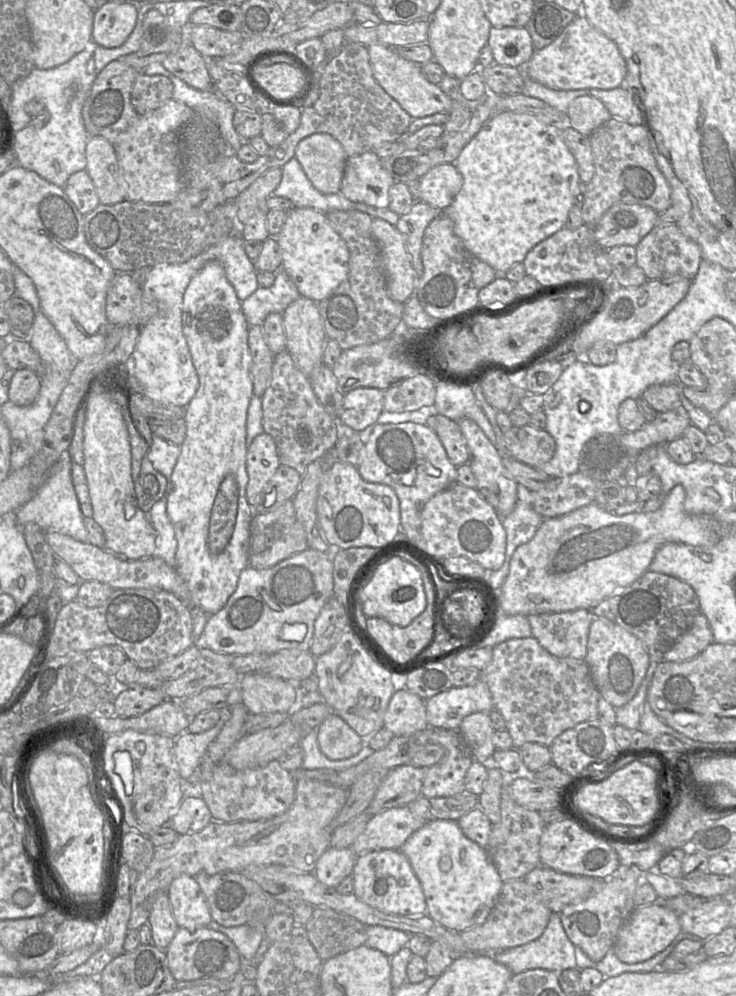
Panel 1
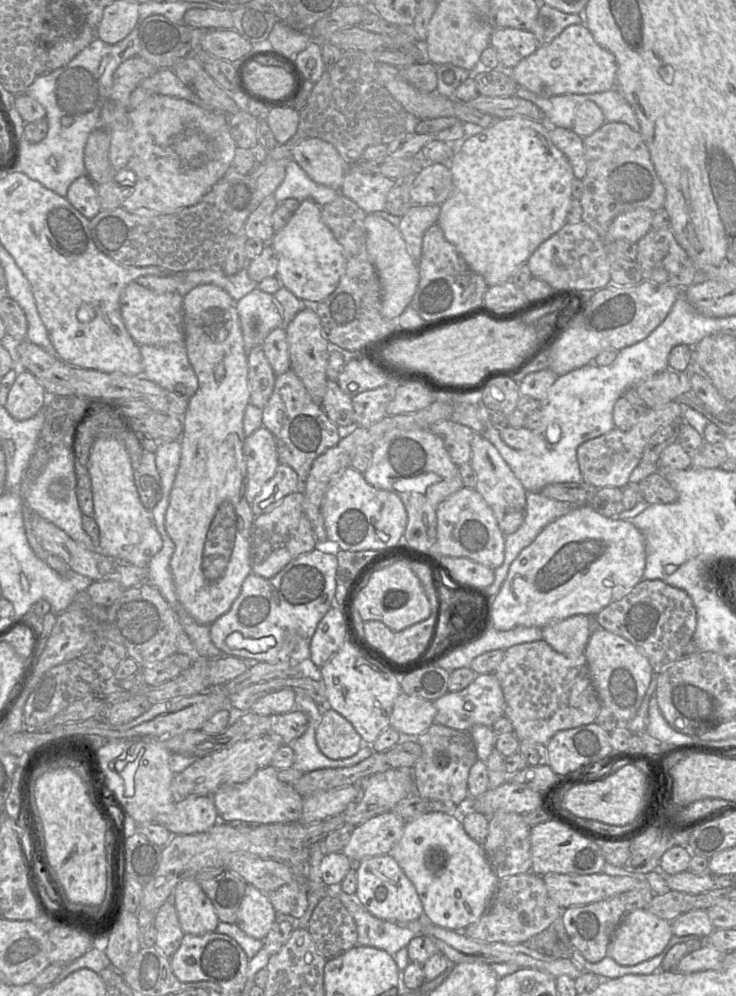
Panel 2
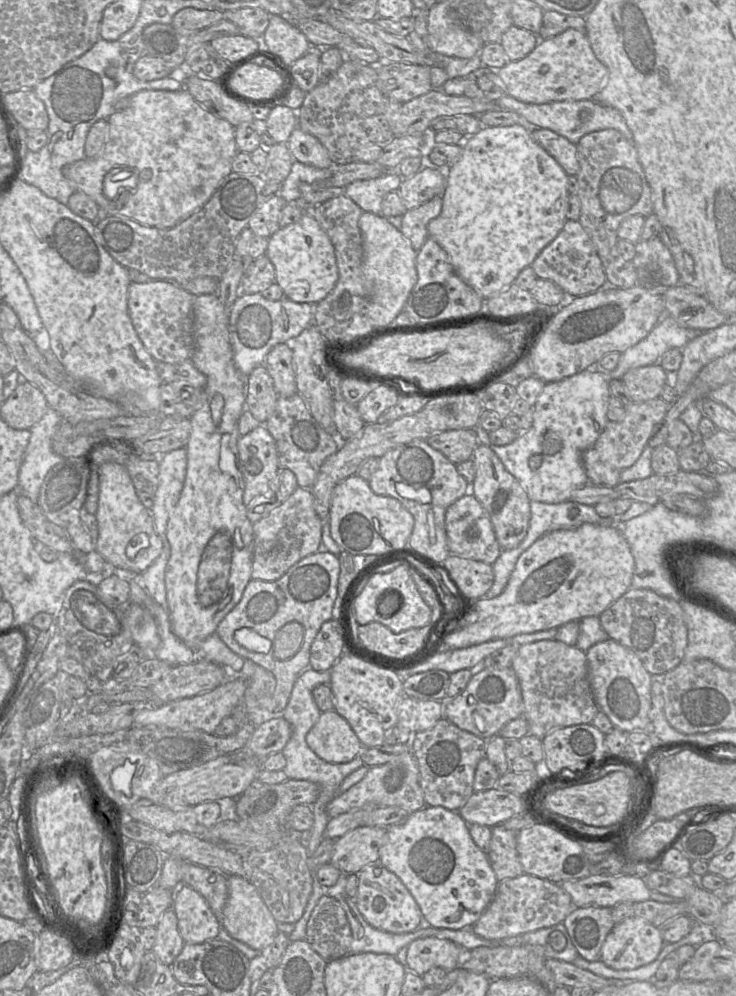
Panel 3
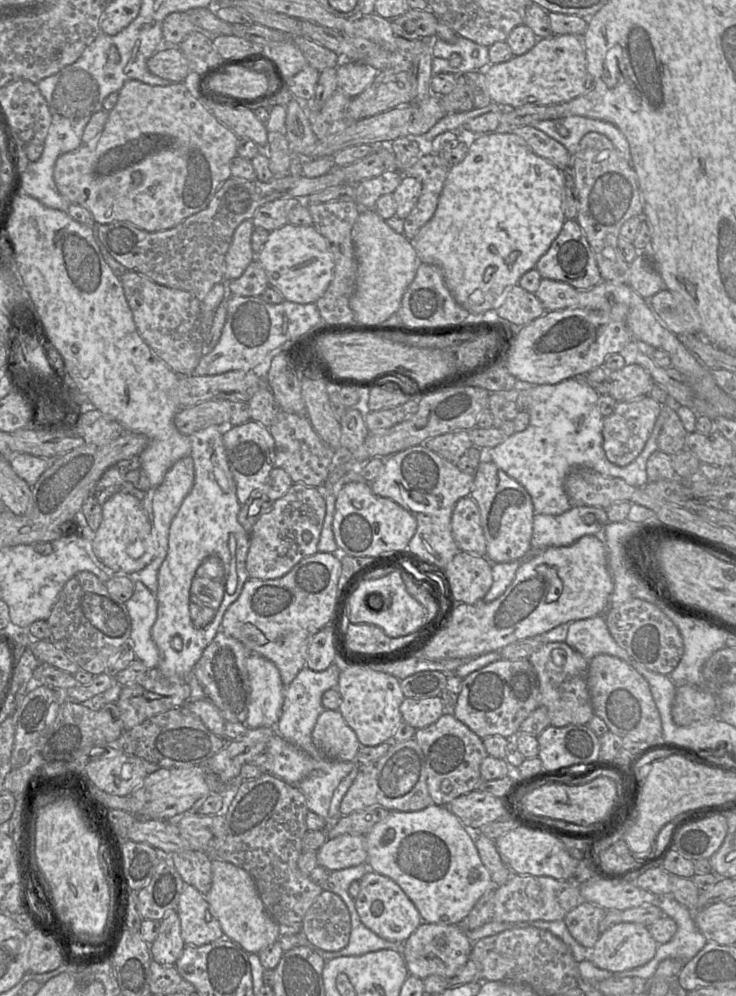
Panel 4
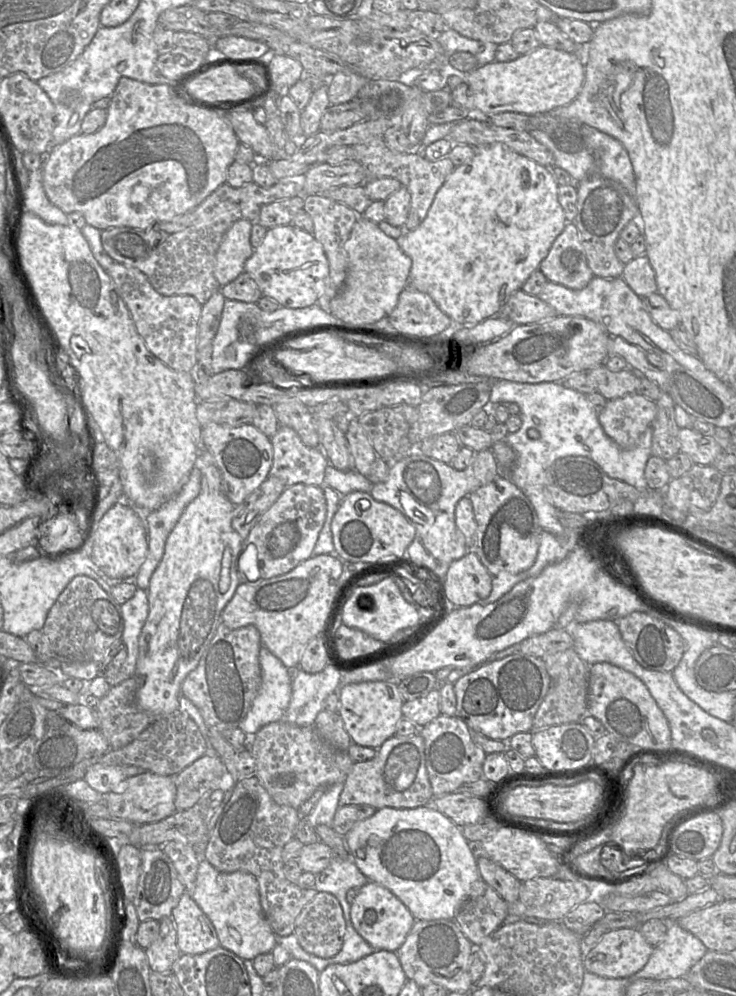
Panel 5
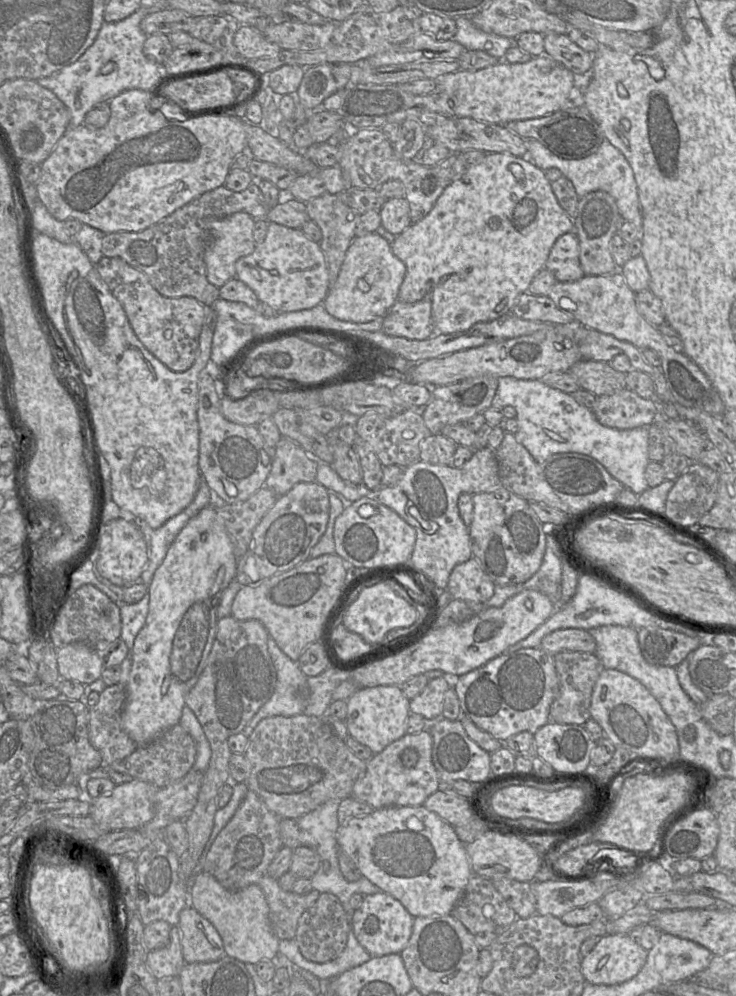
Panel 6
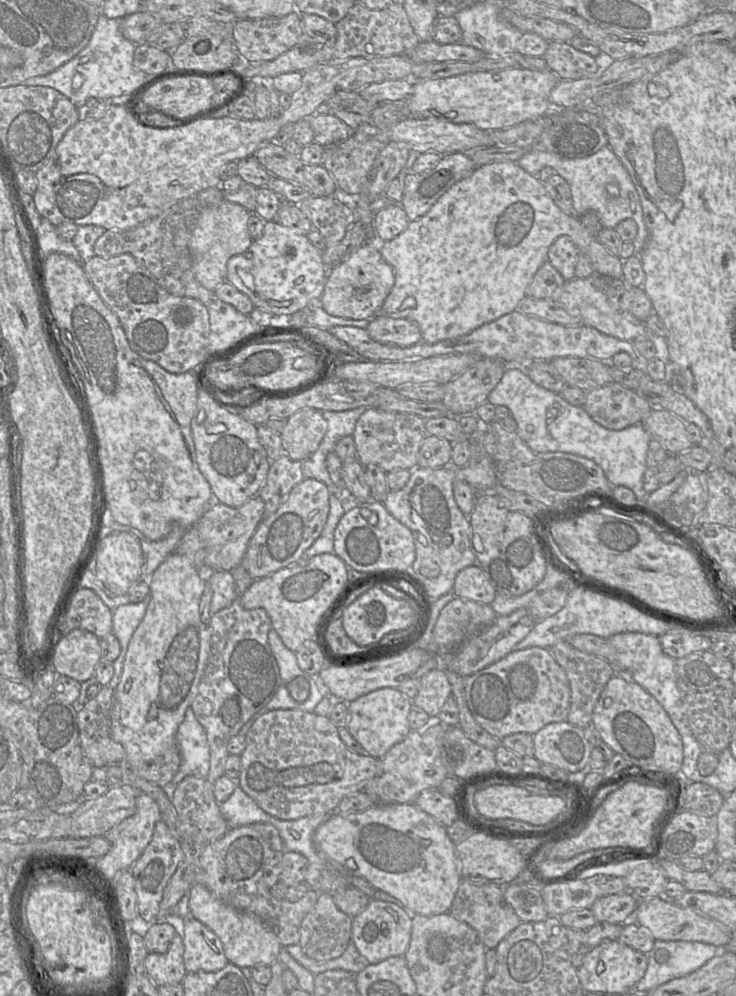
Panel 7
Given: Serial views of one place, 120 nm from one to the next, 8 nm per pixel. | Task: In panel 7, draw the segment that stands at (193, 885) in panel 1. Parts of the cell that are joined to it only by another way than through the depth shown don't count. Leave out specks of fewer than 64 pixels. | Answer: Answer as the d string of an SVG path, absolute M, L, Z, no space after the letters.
M191 915L183 919L183 960L186 972L211 973L224 968L229 962L219 937Z

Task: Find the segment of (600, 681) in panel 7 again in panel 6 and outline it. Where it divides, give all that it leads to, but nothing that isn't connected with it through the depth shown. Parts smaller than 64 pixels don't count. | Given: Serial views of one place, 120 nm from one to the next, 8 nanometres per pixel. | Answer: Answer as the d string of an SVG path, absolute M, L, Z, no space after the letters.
M562 651L553 656L559 689L550 707L550 721L560 724L584 725L590 716L591 695L601 672L605 669L594 653Z

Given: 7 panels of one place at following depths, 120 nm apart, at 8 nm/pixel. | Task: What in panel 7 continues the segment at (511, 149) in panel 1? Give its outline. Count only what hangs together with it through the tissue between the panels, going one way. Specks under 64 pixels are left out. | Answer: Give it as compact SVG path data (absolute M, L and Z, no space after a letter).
M501 161L478 166L466 178L461 179L451 186L422 217L410 221L407 228L395 238L379 242L379 250L384 260L390 264L394 271L395 283L386 297L378 315L392 318L403 318L415 322L421 332L422 342L434 344L442 340L455 339L466 335L483 324L492 322L501 316L516 310L520 301L526 296L526 290L535 273L547 260L550 246L560 236L568 236L577 247L578 251L587 255L594 269L594 274L613 278L623 278L623 260L613 255L603 246L597 236L593 235L574 214L564 213L553 201L543 183L538 177L522 169L516 162Z

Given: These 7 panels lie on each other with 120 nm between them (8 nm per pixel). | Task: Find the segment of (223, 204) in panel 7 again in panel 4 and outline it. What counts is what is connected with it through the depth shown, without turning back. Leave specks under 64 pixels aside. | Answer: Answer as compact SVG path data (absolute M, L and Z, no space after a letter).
M250 219L243 221L234 231L225 257L224 281L240 278L251 262L256 259L251 245L253 230L254 225Z

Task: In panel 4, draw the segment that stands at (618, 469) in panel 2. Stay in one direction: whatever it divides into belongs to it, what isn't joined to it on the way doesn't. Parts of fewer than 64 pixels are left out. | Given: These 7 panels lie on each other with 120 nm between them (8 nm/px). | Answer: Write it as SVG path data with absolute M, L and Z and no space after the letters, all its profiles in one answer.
M648 395L632 401L617 402L613 413L603 419L603 449L611 463L624 467L639 456L661 413L662 406Z

